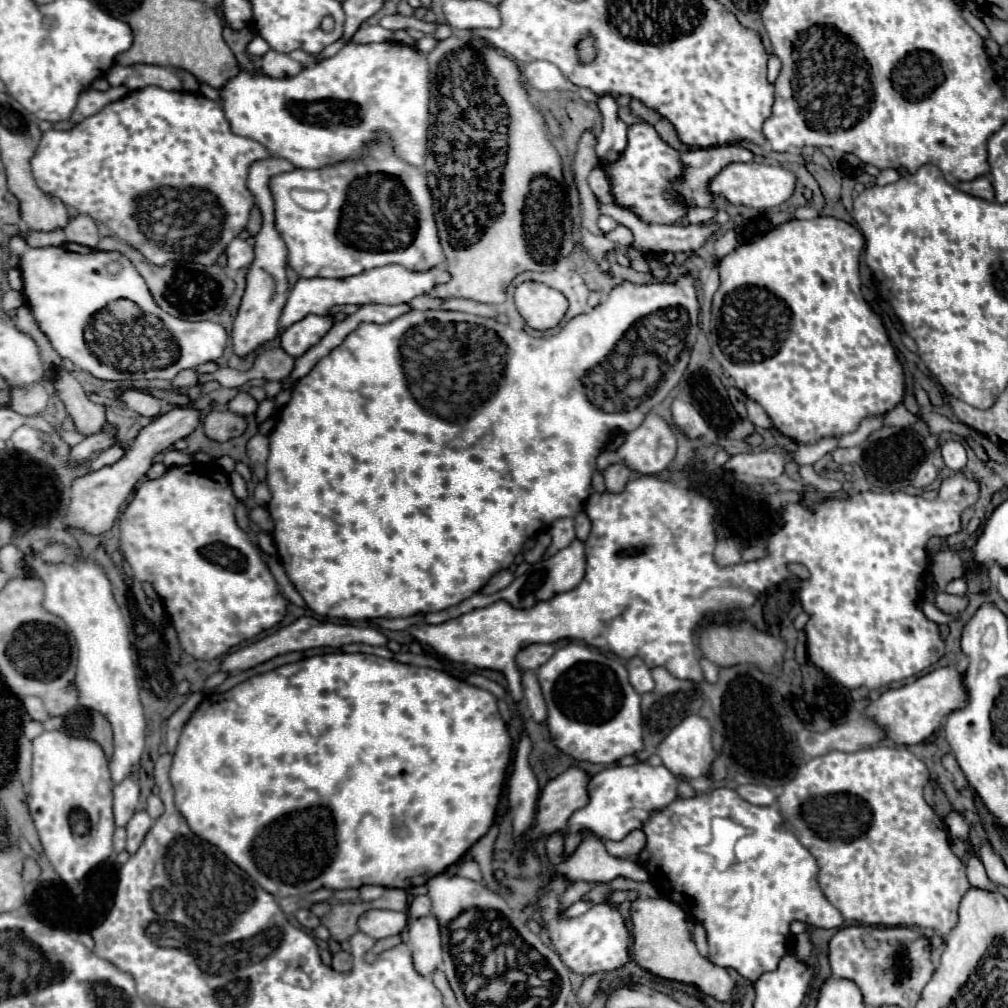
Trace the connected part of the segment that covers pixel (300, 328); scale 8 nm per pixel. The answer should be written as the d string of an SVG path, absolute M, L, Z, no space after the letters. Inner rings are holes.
M306 316L302 322L286 328L280 336L282 350L292 358L300 358L332 328L332 316Z

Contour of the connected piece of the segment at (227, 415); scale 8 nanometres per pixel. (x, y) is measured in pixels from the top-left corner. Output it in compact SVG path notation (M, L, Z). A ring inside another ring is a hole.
M212 410L204 418L204 432L208 438L216 442L226 442L230 438L238 438L246 430L246 418L234 414L230 410Z

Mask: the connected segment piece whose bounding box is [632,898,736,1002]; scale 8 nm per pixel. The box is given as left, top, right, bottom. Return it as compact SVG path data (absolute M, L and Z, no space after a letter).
M638 898L636 902L632 902L632 958L640 968L660 978L696 986L702 994L712 996L720 1002L728 1002L734 996L736 982L724 968L718 968L710 964L704 956L700 956L692 940L692 924L692 918L680 906L666 898Z

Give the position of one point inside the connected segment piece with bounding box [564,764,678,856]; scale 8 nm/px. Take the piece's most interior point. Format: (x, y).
(622, 798)

